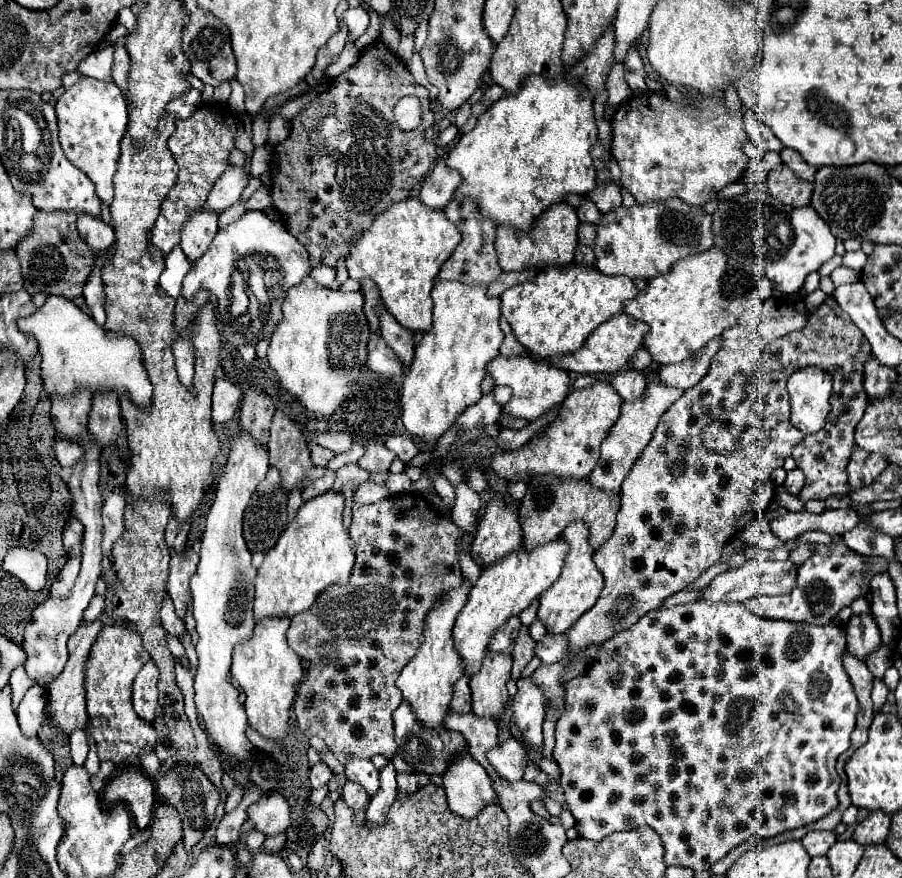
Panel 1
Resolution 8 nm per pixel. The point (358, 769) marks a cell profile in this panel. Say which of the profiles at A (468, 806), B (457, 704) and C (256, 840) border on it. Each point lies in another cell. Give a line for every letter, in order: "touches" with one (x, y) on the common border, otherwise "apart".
A: apart
B: apart
C: apart

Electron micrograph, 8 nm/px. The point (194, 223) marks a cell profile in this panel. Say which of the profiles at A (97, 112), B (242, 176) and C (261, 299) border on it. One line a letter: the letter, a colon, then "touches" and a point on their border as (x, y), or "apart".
A: apart
B: touches (211, 210)
C: touches (207, 247)

